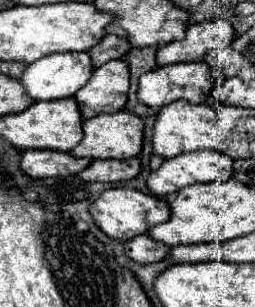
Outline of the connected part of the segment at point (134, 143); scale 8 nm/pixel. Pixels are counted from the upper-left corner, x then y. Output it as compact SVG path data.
M117 111L111 115L97 115L83 123L83 139L69 153L73 157L89 157L89 159L129 159L141 153L143 141L143 121L127 111Z

